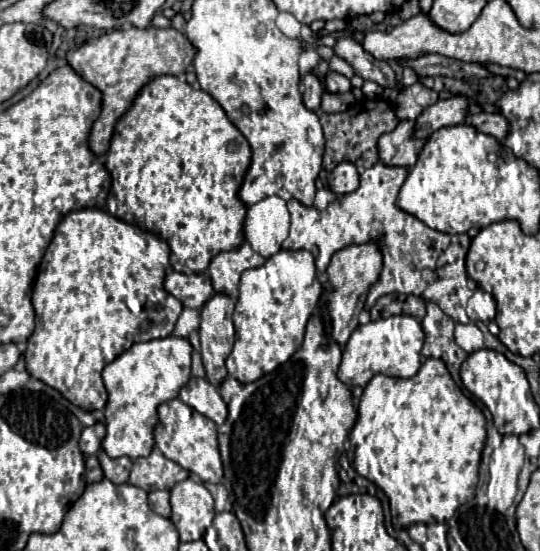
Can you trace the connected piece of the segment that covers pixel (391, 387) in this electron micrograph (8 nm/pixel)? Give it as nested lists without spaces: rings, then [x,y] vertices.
[[[427,358],[411,380],[385,374],[371,378],[361,396],[359,418],[349,434],[349,442],[354,469],[387,494],[395,529],[417,522],[445,522],[461,504],[475,496],[477,470],[485,444],[485,416],[461,388],[457,388],[445,364],[437,358]]]

